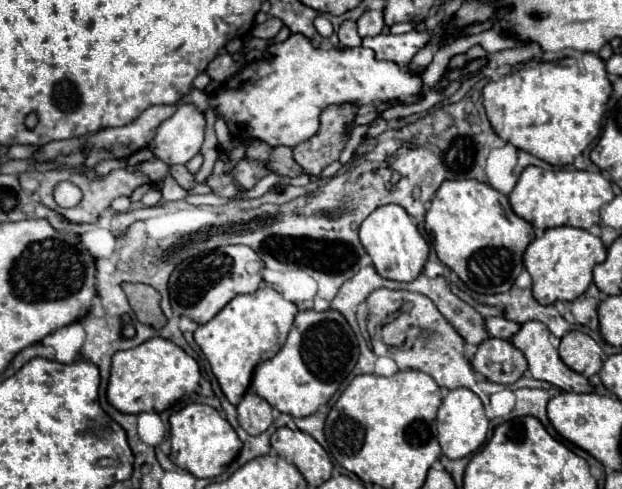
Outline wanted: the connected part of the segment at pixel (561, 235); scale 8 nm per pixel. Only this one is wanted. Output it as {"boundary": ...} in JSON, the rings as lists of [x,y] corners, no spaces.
{"boundary":[[[558,226],[558,228],[548,228],[544,236],[536,238],[530,242],[530,246],[524,252],[524,266],[532,276],[532,294],[540,304],[554,304],[558,300],[562,302],[572,302],[578,296],[582,296],[588,286],[592,284],[592,270],[596,264],[606,260],[606,248],[598,236],[592,236],[588,230],[582,228],[572,228],[572,226]]]}

